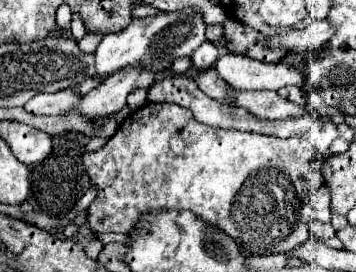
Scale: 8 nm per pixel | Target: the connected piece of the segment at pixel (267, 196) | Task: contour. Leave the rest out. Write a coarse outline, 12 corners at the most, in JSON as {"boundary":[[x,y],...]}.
{"boundary":[[134,110],[82,156],[94,232],[192,210],[244,256],[308,240],[316,152]]}

